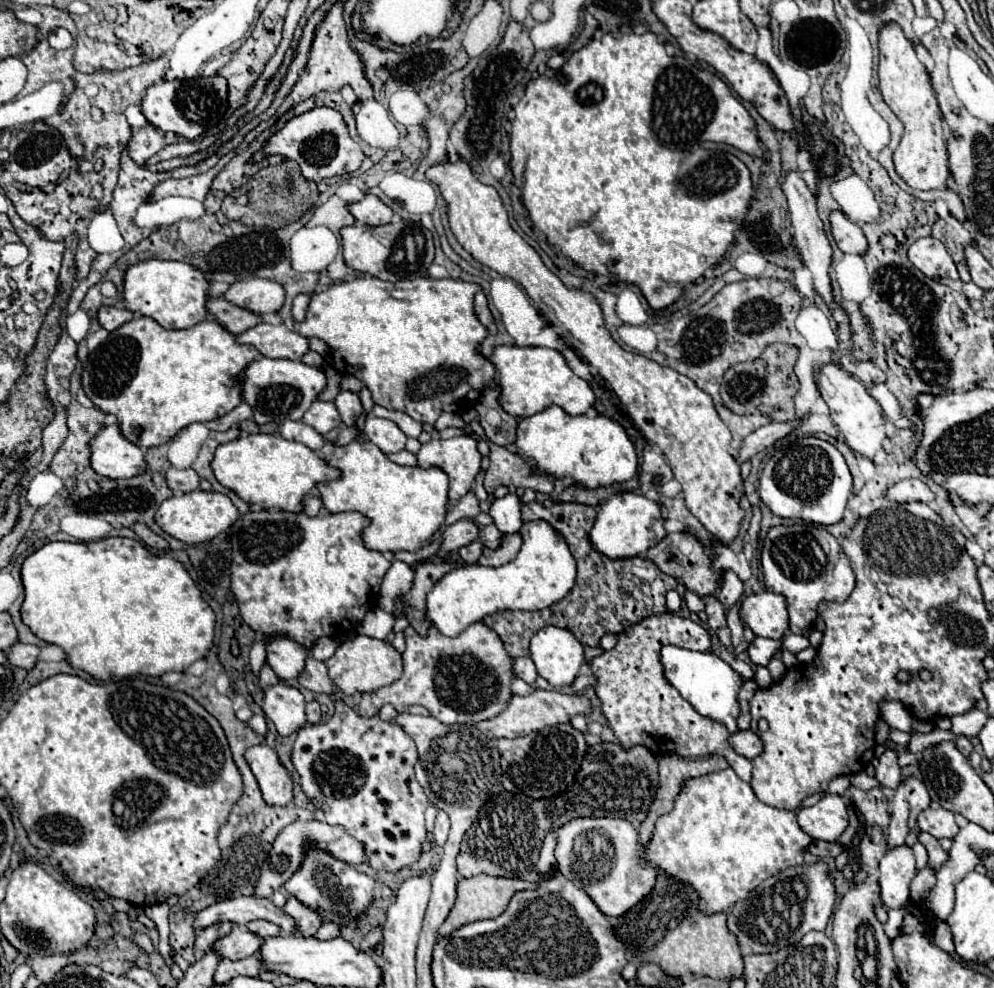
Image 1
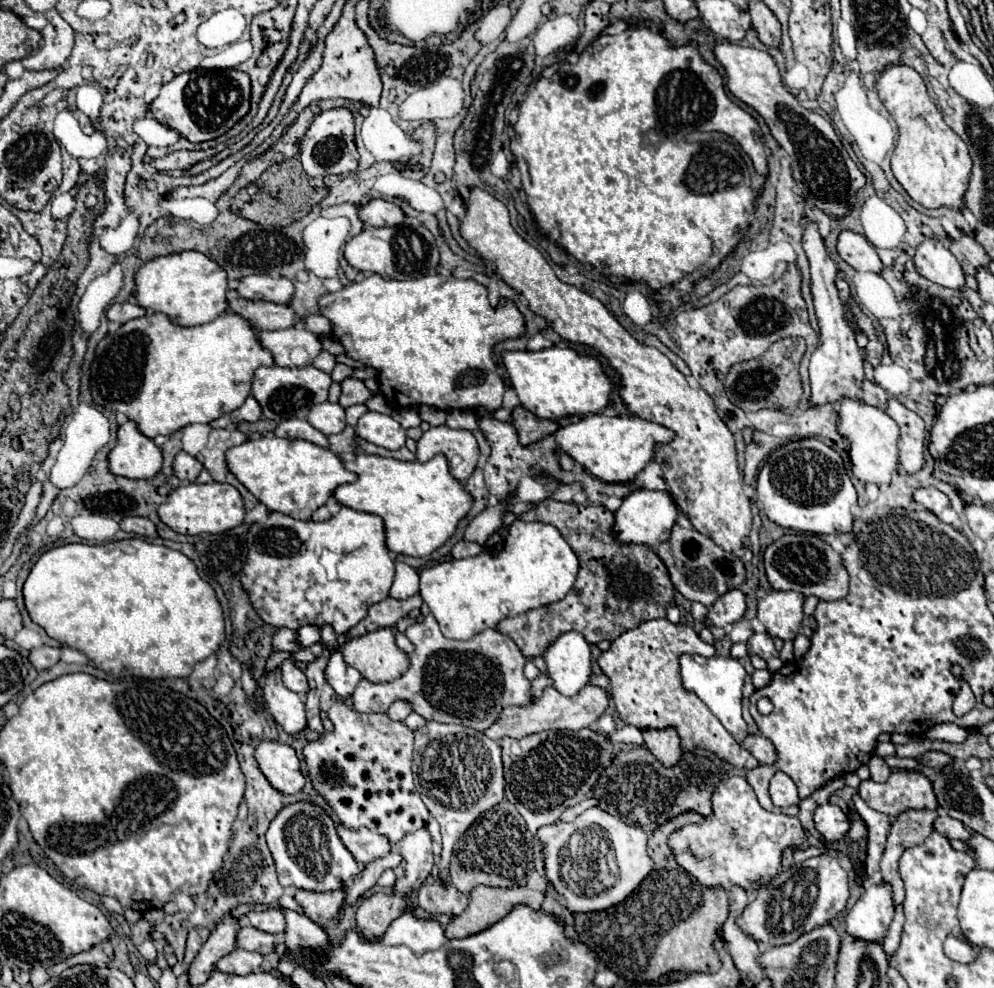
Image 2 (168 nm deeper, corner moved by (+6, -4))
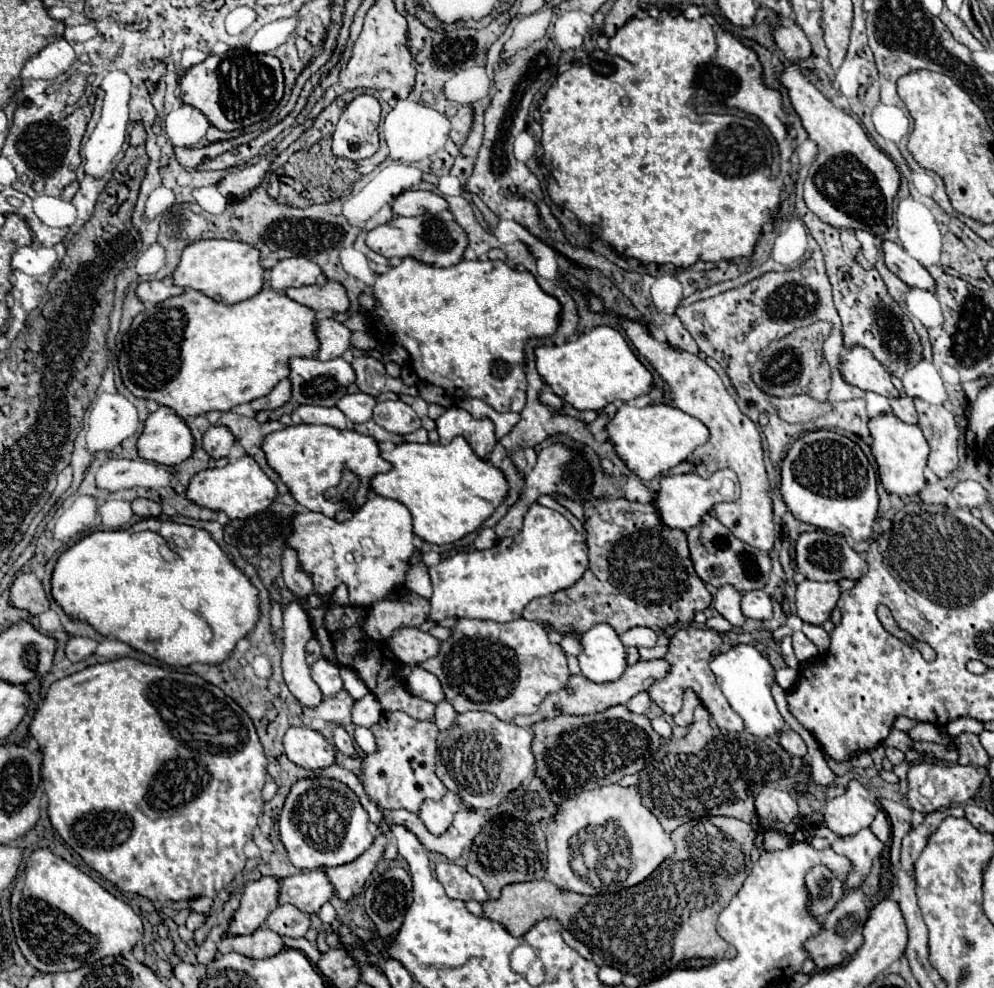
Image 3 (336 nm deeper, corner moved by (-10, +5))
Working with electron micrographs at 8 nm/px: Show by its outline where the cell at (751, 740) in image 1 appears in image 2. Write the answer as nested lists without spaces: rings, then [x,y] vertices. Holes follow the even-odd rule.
[[[746,736],[744,748],[750,750],[752,756],[756,756],[762,764],[774,764],[778,760],[774,744],[764,736]]]

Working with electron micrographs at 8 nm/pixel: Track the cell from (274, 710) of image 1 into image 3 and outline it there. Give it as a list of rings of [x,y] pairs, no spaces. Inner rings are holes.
[[[292,601],[286,609],[284,609],[284,627],[282,627],[282,641],[284,641],[284,649],[282,649],[282,675],[284,681],[290,689],[290,693],[298,699],[300,705],[314,709],[320,705],[322,701],[322,693],[316,687],[316,683],[310,677],[310,667],[306,663],[306,643],[312,639],[312,627],[310,627],[310,617],[308,613],[296,603]]]

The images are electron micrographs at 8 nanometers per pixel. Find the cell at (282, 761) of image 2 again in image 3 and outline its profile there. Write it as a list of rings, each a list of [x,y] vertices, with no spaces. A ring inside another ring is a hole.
[[[290,727],[284,735],[284,751],[298,767],[318,771],[334,763],[334,747],[316,731]]]

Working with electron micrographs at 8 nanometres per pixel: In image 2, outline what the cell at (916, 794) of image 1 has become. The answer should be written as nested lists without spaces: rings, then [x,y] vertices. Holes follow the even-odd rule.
[[[902,812],[894,822],[888,834],[888,844],[880,862],[882,880],[892,888],[894,904],[904,902],[904,884],[898,874],[898,860],[906,848],[922,844],[928,834],[934,830],[934,820],[938,818],[936,812]]]

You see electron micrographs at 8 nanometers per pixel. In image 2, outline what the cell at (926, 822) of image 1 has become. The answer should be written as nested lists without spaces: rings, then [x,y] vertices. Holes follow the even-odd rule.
[[[942,814],[942,816],[936,820],[934,828],[936,828],[936,832],[940,832],[940,834],[944,834],[944,836],[948,836],[948,838],[968,840],[968,838],[972,836],[972,832],[970,832],[960,820],[950,818],[948,814]]]

